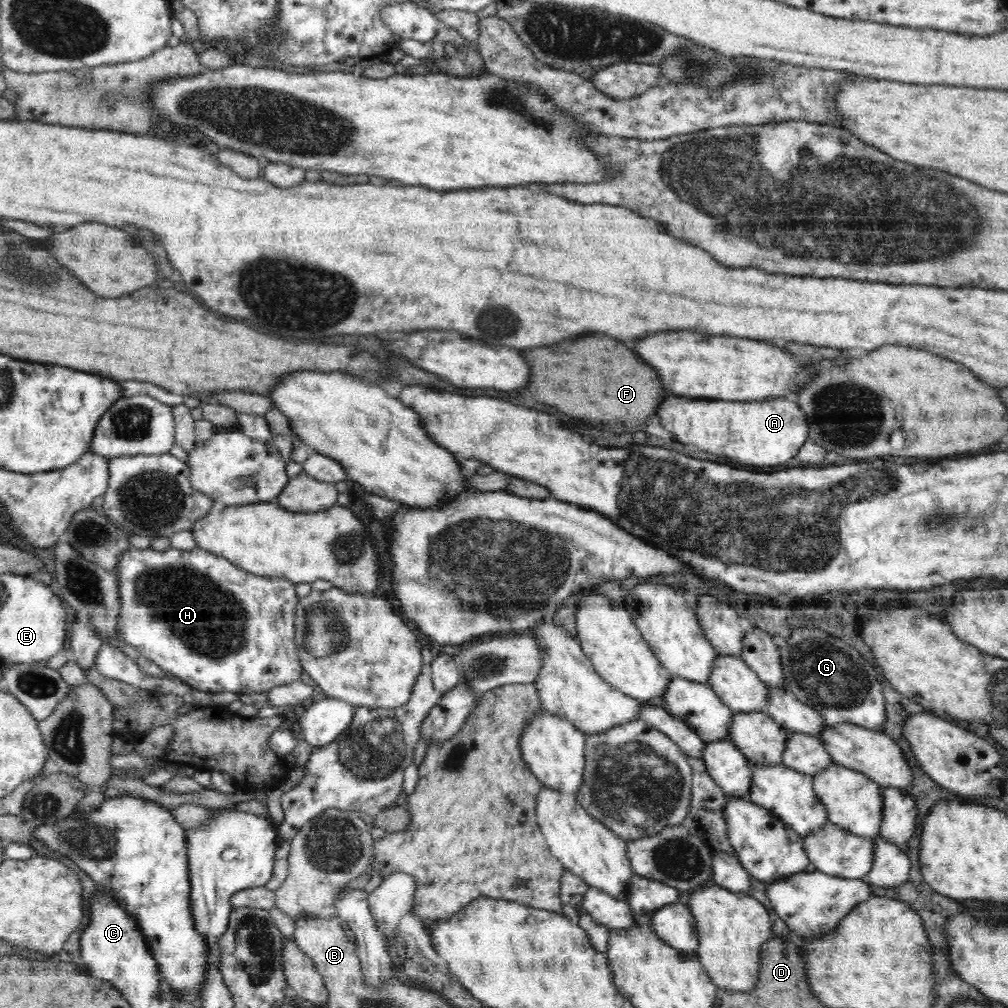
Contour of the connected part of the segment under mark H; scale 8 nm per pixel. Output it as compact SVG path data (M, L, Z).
M174 548L166 551L130 549L119 557L116 575L119 582L119 603L121 607L119 608L117 633L120 639L136 647L142 656L155 662L166 672L182 679L193 689L212 694L222 691L234 692L238 695L254 692L270 694L270 690L274 687L301 680L300 675L303 673L303 668L297 655L297 646L295 646L295 610L299 598L296 595L296 585L293 582L284 578L250 574L250 572L234 566L222 556L198 548L190 551Z

